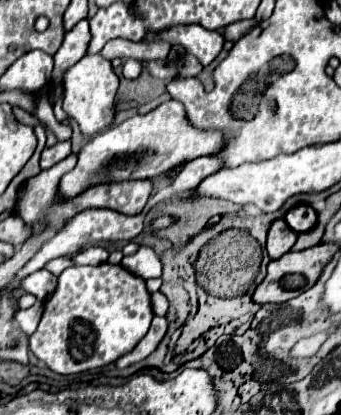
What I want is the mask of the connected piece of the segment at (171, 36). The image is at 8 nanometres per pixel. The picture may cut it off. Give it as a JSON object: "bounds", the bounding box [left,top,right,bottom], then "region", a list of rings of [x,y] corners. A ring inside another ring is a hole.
{"bounds":[147,25,223,65],"region":[[[189,25],[189,27],[171,27],[163,35],[147,37],[147,41],[169,41],[179,43],[187,53],[195,55],[203,65],[209,65],[223,49],[223,35],[219,31],[207,31],[201,29],[199,25]]]}

